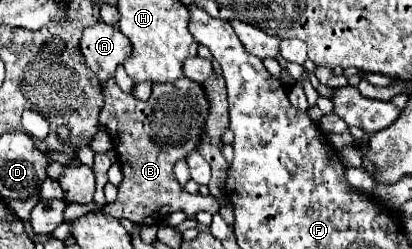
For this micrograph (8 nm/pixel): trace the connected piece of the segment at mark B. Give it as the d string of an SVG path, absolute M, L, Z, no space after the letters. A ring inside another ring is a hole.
M110 78L110 82L104 84L104 108L100 110L98 124L112 136L124 178L118 186L118 198L96 212L110 214L114 218L128 218L140 226L162 224L168 214L176 210L184 210L188 218L202 210L208 210L210 214L220 212L224 206L222 198L212 198L210 194L206 198L192 196L184 192L172 174L174 162L186 158L198 148L208 112L210 102L202 84L190 82L188 78L180 78L178 84L154 84L148 100L136 100L132 94L122 92L114 78Z

